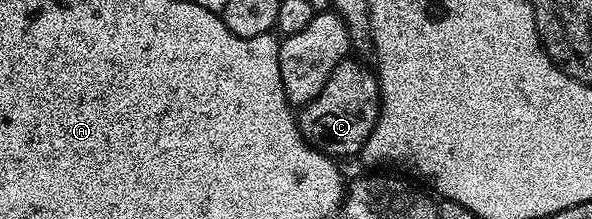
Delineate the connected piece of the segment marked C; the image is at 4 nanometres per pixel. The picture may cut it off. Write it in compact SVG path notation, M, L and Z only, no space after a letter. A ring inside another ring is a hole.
M351 61L339 62L325 88L321 88L319 95L298 111L299 130L304 140L316 146L319 149L316 151L336 159L346 154L358 155L367 143L367 137L375 131L375 122L379 119L381 95L378 77L372 71L370 74L361 63Z

